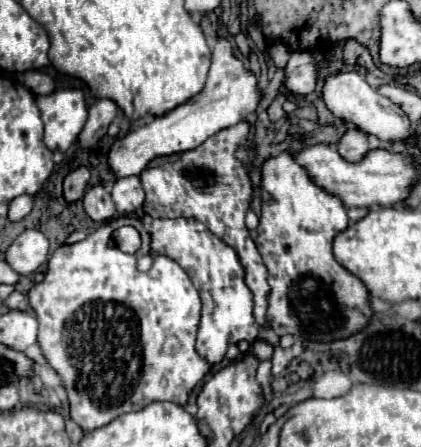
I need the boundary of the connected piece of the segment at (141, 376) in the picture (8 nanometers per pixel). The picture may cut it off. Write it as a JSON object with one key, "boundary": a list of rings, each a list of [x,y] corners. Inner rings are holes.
{"boundary":[[[112,219],[100,225],[84,241],[58,247],[48,259],[44,281],[36,283],[28,291],[30,307],[40,323],[38,345],[42,347],[50,367],[62,377],[70,403],[70,417],[82,427],[82,431],[104,427],[116,417],[144,409],[154,401],[186,405],[192,389],[212,369],[212,365],[206,359],[200,359],[196,351],[196,331],[200,325],[202,303],[186,271],[166,255],[156,255],[152,269],[146,273],[136,267],[138,257],[150,253],[150,241],[152,237],[144,231],[140,219]],[[122,225],[132,225],[142,235],[142,247],[136,255],[126,255],[112,243],[112,231]]]}

